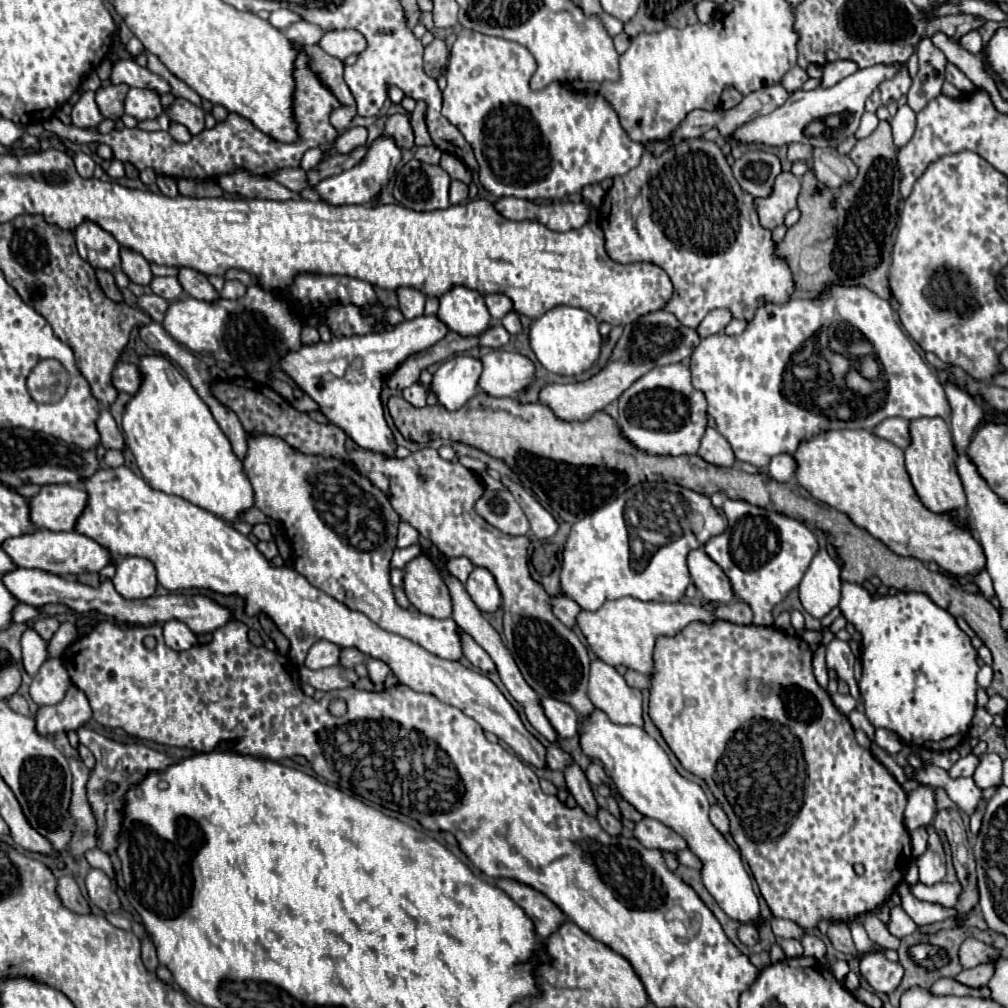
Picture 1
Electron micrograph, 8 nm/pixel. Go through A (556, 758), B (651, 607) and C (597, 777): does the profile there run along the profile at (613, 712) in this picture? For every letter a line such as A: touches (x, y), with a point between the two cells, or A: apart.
A: apart
B: touches (603, 661)
C: apart

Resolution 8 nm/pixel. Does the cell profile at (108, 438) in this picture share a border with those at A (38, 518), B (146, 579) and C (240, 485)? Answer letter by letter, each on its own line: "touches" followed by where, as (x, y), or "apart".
A: apart
B: apart
C: touches (124, 438)

